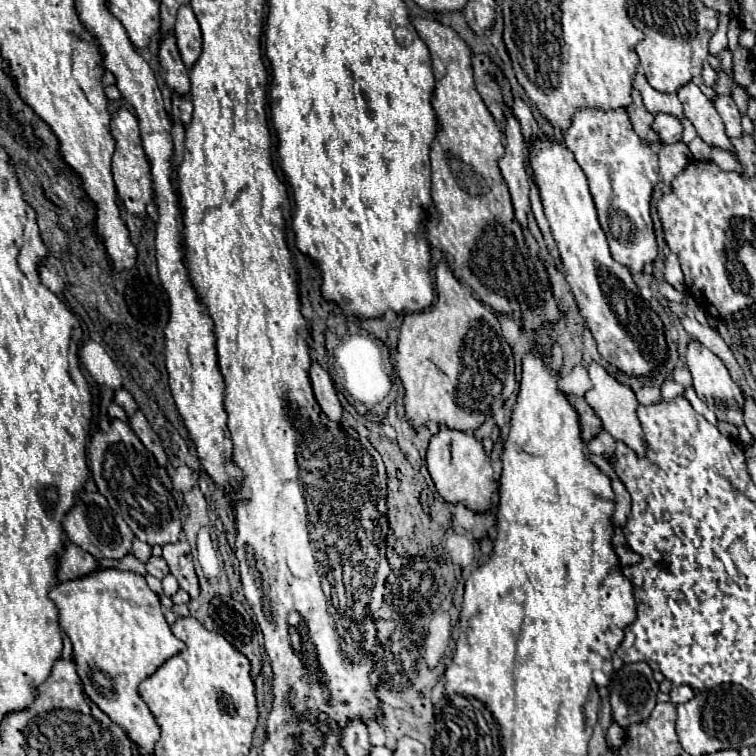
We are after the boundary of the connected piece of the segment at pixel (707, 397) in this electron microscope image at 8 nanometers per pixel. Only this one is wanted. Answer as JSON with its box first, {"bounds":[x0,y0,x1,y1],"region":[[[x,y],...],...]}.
{"bounds":[686,340,744,426],"region":[[[690,340],[688,350],[686,350],[686,366],[692,374],[692,386],[698,394],[698,398],[702,402],[706,402],[706,406],[716,414],[718,420],[730,422],[734,426],[742,424],[742,406],[744,406],[744,396],[740,392],[740,388],[734,384],[734,380],[730,378],[726,366],[720,362],[718,356],[706,356],[706,348],[698,342],[698,340]]]}

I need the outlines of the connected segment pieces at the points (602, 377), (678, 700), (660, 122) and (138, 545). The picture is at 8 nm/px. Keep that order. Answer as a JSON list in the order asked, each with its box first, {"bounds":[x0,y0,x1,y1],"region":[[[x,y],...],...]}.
[{"bounds":[586,362,646,456],"region":[[[592,362],[588,366],[588,374],[592,380],[592,390],[586,392],[586,402],[592,406],[592,410],[598,414],[598,418],[602,420],[604,430],[614,438],[614,440],[622,440],[624,444],[628,444],[628,448],[632,448],[638,456],[644,456],[646,452],[646,442],[644,442],[644,432],[642,426],[636,418],[636,394],[630,386],[624,386],[622,382],[618,382],[612,374],[606,372],[604,366],[600,366],[598,362]]]},{"bounds":[670,686,694,704],"region":[[[678,686],[678,688],[672,688],[672,692],[670,692],[672,704],[684,704],[684,702],[688,702],[692,696],[694,696],[694,692],[692,692],[692,688],[688,688],[688,686]]]},{"bounds":[652,114,682,144],"region":[[[658,114],[654,118],[652,130],[658,134],[658,140],[662,144],[674,144],[674,142],[680,142],[682,138],[682,124],[668,114]]]},{"bounds":[132,538,152,562],"region":[[[134,538],[134,542],[132,542],[132,552],[134,552],[142,562],[146,562],[146,560],[152,556],[152,548],[150,548],[146,542],[138,540],[138,538]]]}]

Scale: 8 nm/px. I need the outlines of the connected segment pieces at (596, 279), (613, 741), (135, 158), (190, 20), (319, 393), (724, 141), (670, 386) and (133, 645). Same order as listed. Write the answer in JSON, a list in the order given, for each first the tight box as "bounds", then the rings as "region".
[{"bounds":[528,134,666,376],"region":[[[540,134],[538,138],[534,138],[528,144],[528,158],[530,158],[530,174],[540,192],[544,214],[548,218],[552,236],[556,240],[556,246],[558,246],[558,252],[562,258],[566,280],[582,308],[580,312],[582,312],[586,324],[590,326],[590,330],[598,342],[598,350],[600,350],[602,358],[608,362],[614,362],[620,370],[624,370],[628,374],[634,374],[634,376],[650,374],[664,362],[664,356],[666,356],[662,322],[652,310],[648,310],[642,296],[636,294],[636,284],[634,284],[628,268],[612,260],[610,250],[608,250],[608,240],[606,240],[604,230],[598,224],[596,208],[594,208],[590,190],[588,190],[588,182],[586,182],[586,176],[584,176],[580,164],[576,162],[572,150],[564,142],[550,138],[546,134]]]},{"bounds":[606,724,624,750],"region":[[[612,724],[606,732],[606,742],[610,750],[618,750],[624,744],[624,730],[618,724]]]},{"bounds":[110,106,152,216],"region":[[[124,106],[114,110],[112,122],[110,122],[112,136],[116,140],[116,150],[112,156],[112,174],[114,174],[114,184],[118,198],[124,202],[126,210],[136,216],[146,216],[146,204],[152,202],[152,174],[150,174],[150,162],[146,158],[142,138],[140,138],[140,126],[138,118],[126,110]]]},{"bounds":[174,4,202,68],"region":[[[186,4],[178,10],[178,20],[174,26],[174,34],[178,40],[178,50],[186,68],[192,68],[202,52],[202,32],[192,8]]]},{"bounds":[310,360,342,422],"region":[[[312,360],[312,366],[310,366],[310,382],[312,382],[312,390],[314,390],[316,402],[320,404],[322,412],[332,422],[340,422],[342,406],[340,406],[340,400],[336,396],[336,388],[330,380],[330,374],[316,360]]]},{"bounds":[678,84,736,152],"region":[[[686,84],[684,88],[680,88],[678,98],[684,106],[684,116],[694,124],[698,136],[708,144],[708,146],[716,146],[728,152],[736,152],[730,138],[724,132],[724,124],[712,104],[712,100],[708,100],[700,88],[696,84]]]},{"bounds":[662,382,684,400],"region":[[[664,382],[662,384],[662,400],[672,400],[676,396],[680,396],[684,392],[684,388],[676,382]]]},{"bounds":[48,568,184,754],"region":[[[98,568],[82,578],[68,580],[66,584],[56,584],[48,596],[56,602],[60,610],[60,626],[64,628],[74,646],[74,662],[78,668],[78,676],[84,684],[86,696],[104,714],[108,714],[112,722],[116,722],[128,732],[130,740],[140,746],[140,752],[152,754],[152,748],[160,738],[160,730],[156,728],[156,722],[152,720],[148,706],[138,696],[138,684],[150,674],[154,674],[168,658],[184,650],[184,642],[178,640],[166,624],[158,594],[150,590],[144,576],[138,572]]]}]

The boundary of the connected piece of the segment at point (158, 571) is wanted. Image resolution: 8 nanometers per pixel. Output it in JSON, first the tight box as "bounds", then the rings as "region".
{"bounds":[146,556,170,580],"region":[[[154,556],[146,562],[146,570],[148,570],[148,574],[152,574],[152,576],[156,576],[160,580],[170,574],[170,568],[168,568],[166,560],[164,558],[154,558]]]}

